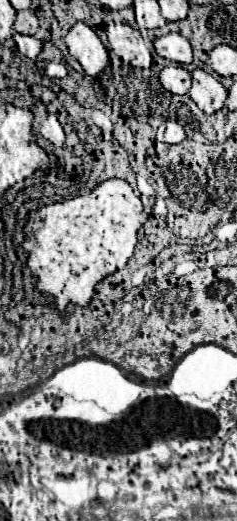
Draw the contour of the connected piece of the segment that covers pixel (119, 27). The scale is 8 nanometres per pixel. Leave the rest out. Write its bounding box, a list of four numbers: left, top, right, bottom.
[107,22,153,68]

